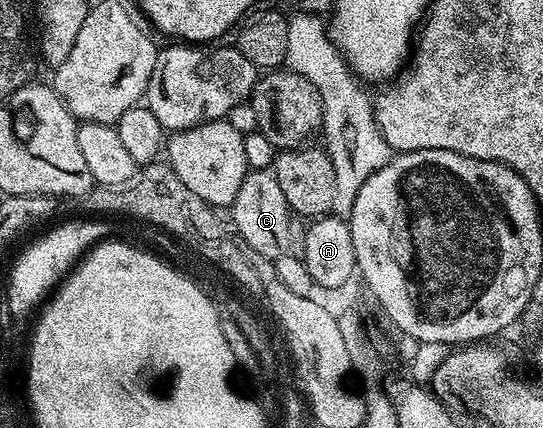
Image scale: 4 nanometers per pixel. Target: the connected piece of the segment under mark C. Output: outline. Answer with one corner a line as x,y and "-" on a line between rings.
251,170
237,190
237,198
229,206
231,220
239,231
239,236
252,248
255,256
274,258
282,256
291,247
289,242
289,222
293,213
281,194
279,179
271,170

